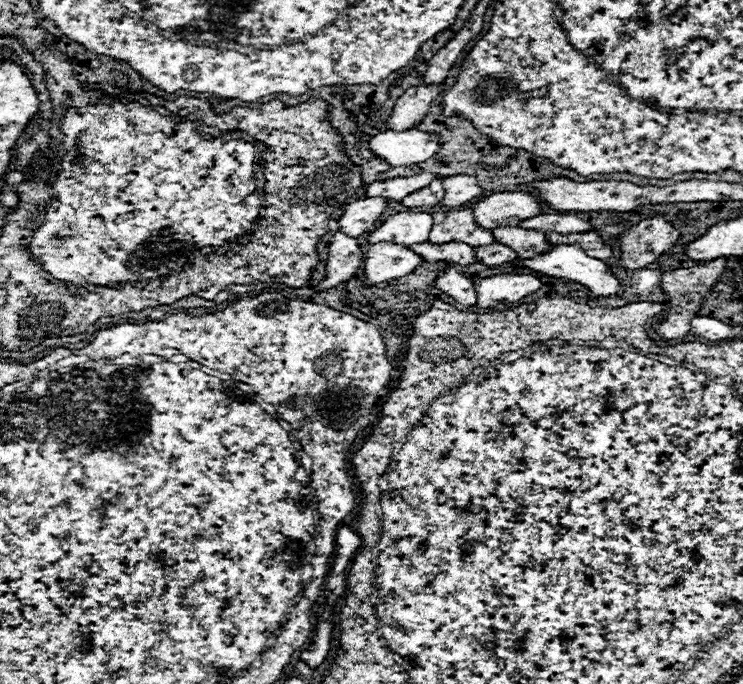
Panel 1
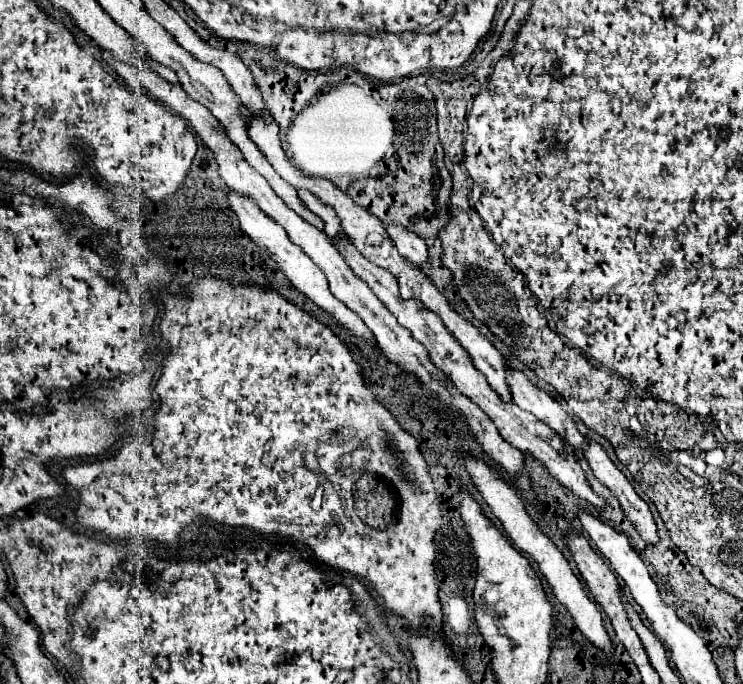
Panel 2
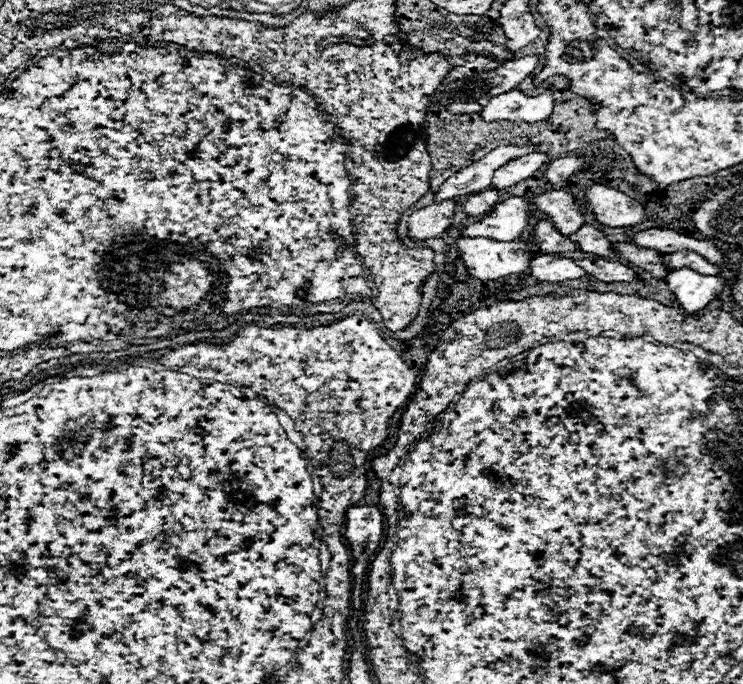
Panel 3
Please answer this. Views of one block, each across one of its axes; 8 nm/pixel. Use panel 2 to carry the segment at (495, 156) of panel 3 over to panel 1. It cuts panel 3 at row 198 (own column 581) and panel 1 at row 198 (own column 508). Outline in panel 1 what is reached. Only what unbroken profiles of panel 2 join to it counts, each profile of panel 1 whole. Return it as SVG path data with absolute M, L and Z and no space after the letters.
M386 198L356 200L344 208L344 214L342 214L338 226L348 236L358 238L358 236L370 232L378 224L378 220L384 216L386 208L388 208Z

